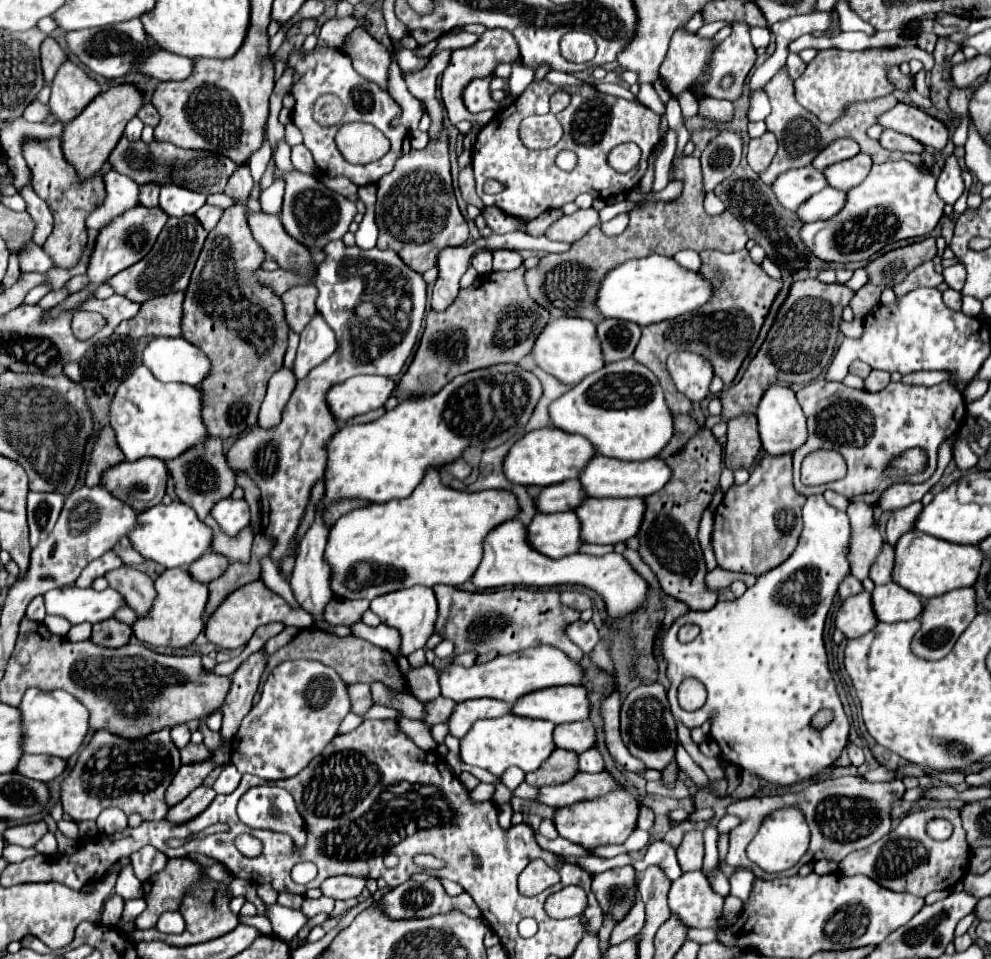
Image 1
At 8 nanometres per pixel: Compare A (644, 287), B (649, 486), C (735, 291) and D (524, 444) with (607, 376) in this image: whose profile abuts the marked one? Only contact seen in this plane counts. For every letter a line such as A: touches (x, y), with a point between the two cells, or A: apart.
A: apart
B: touches (622, 459)
C: touches (658, 382)
D: touches (576, 434)

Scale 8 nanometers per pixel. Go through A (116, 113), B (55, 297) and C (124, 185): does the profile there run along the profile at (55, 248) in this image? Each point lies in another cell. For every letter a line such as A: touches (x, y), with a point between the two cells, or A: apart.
A: touches (72, 165)
B: apart
C: touches (98, 203)

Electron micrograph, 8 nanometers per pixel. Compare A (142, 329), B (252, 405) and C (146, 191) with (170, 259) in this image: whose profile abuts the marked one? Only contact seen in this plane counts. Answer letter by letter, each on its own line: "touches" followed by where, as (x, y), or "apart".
A: touches (162, 294)
B: touches (196, 261)
C: apart

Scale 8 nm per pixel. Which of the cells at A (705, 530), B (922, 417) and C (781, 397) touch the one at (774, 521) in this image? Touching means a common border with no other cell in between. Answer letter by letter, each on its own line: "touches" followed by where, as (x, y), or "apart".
A: touches (710, 539)
B: touches (792, 478)
C: touches (776, 454)

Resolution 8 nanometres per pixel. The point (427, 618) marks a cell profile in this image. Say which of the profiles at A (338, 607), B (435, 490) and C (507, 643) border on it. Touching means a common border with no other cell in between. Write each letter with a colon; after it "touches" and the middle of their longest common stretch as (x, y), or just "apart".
A: touches (365, 610)
B: touches (402, 588)
C: touches (434, 595)

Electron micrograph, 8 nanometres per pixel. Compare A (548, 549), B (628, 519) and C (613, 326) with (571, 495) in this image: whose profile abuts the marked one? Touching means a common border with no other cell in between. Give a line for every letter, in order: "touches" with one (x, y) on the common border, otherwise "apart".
A: touches (556, 512)
B: touches (580, 503)
C: apart

